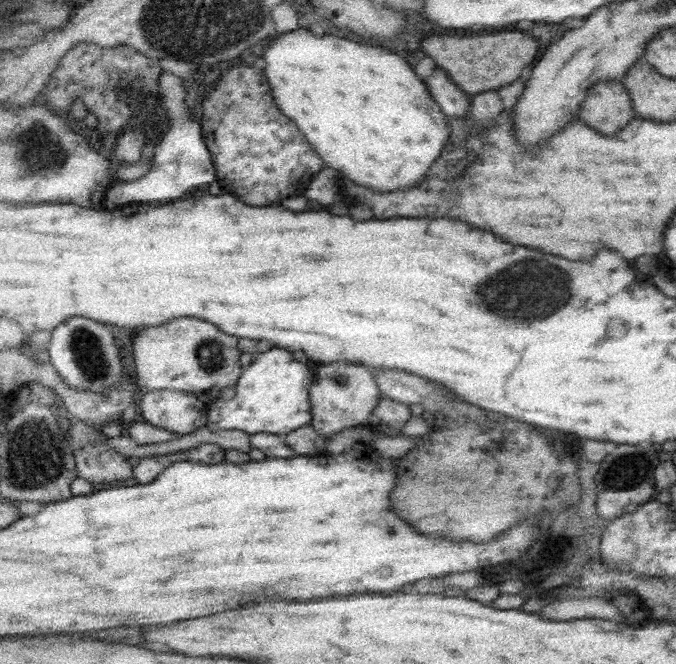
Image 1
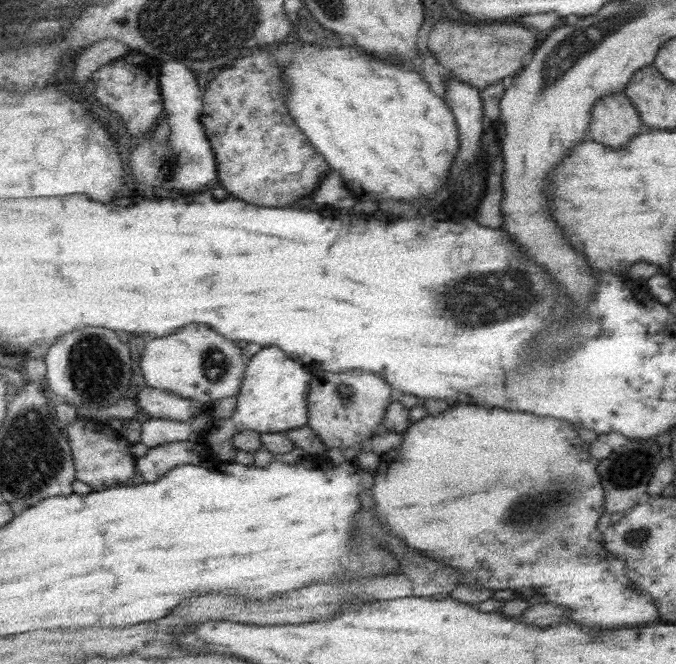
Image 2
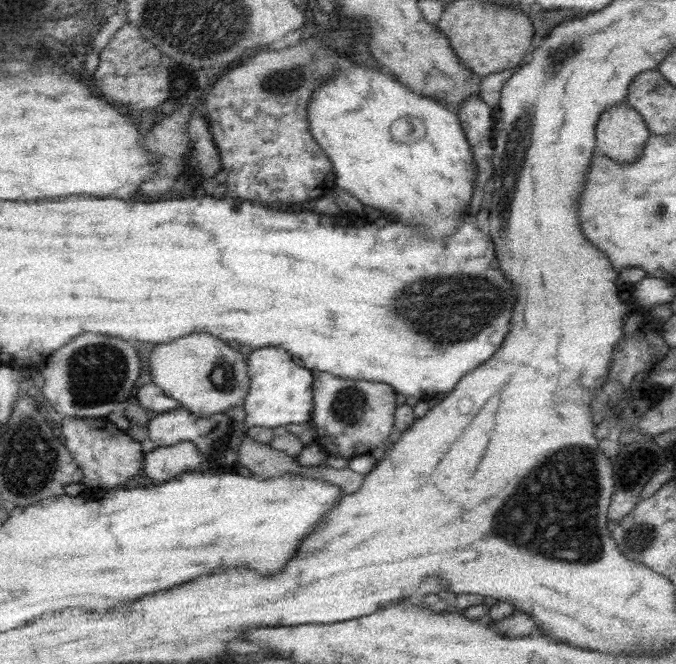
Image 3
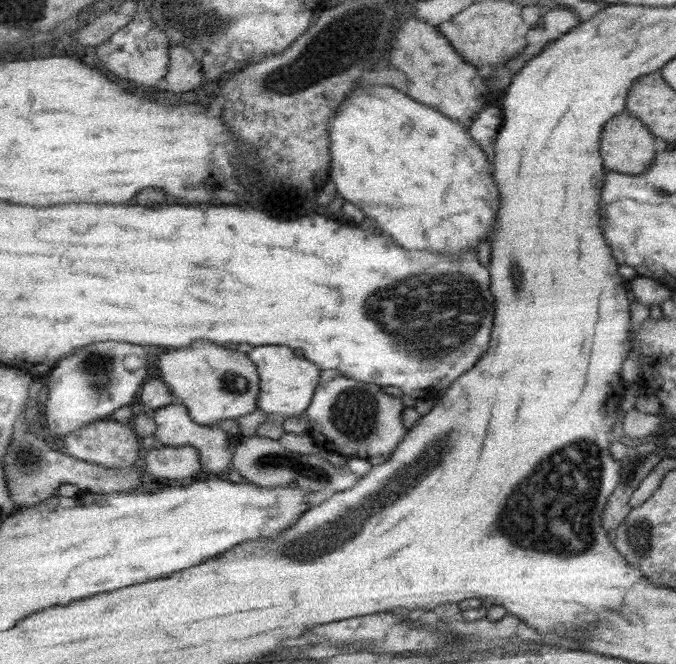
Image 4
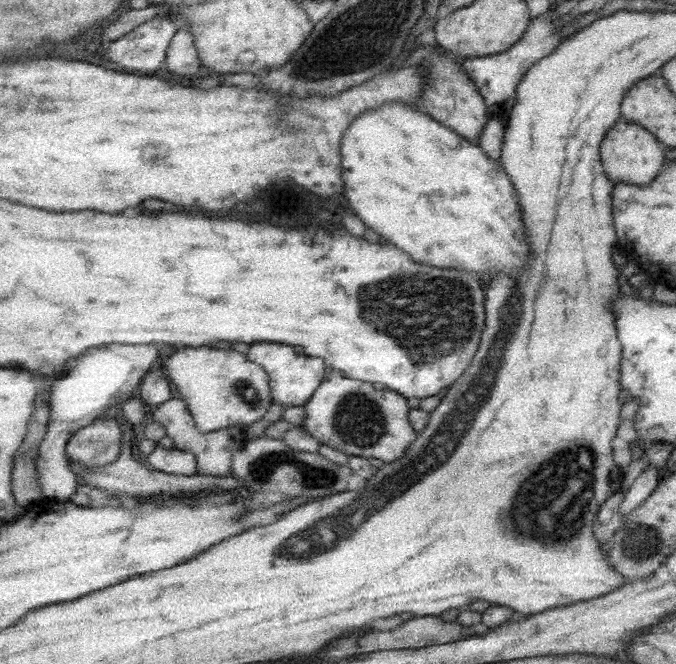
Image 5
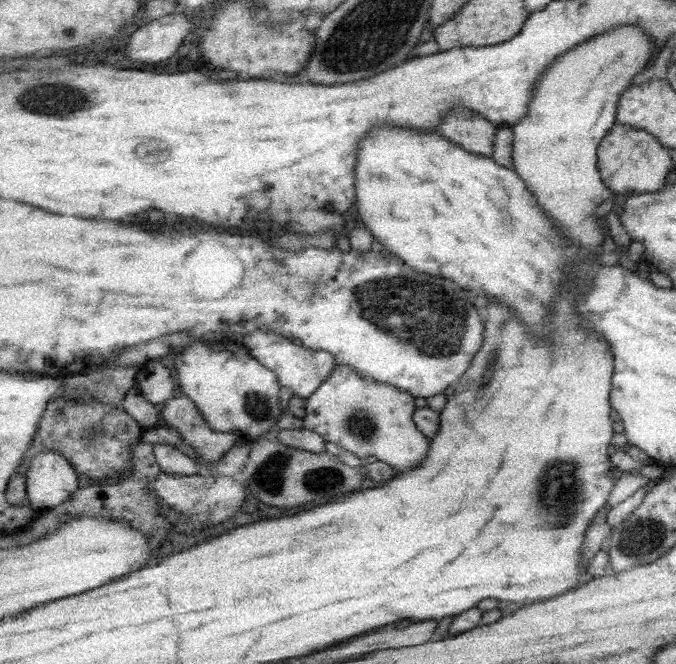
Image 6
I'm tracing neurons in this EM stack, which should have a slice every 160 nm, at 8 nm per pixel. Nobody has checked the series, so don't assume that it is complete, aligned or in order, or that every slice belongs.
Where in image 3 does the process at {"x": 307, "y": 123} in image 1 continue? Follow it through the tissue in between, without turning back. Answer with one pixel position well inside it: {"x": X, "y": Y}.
{"x": 357, "y": 118}

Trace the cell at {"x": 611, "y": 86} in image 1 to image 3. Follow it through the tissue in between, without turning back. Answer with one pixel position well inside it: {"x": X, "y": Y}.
{"x": 623, "y": 135}

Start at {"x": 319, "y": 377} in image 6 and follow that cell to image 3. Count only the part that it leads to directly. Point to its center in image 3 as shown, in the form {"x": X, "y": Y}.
{"x": 282, "y": 394}

